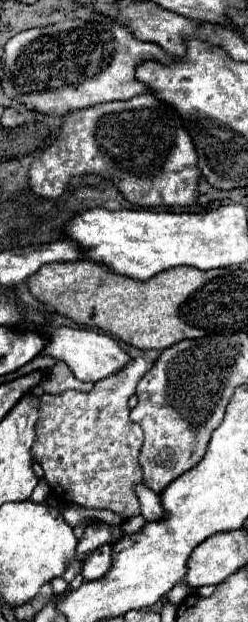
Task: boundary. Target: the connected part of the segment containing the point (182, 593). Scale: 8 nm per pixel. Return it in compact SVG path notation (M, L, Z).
M178 582L178 584L168 592L168 596L166 596L166 598L168 598L170 602L174 602L174 604L180 604L188 594L190 594L188 584L186 584L186 582Z

